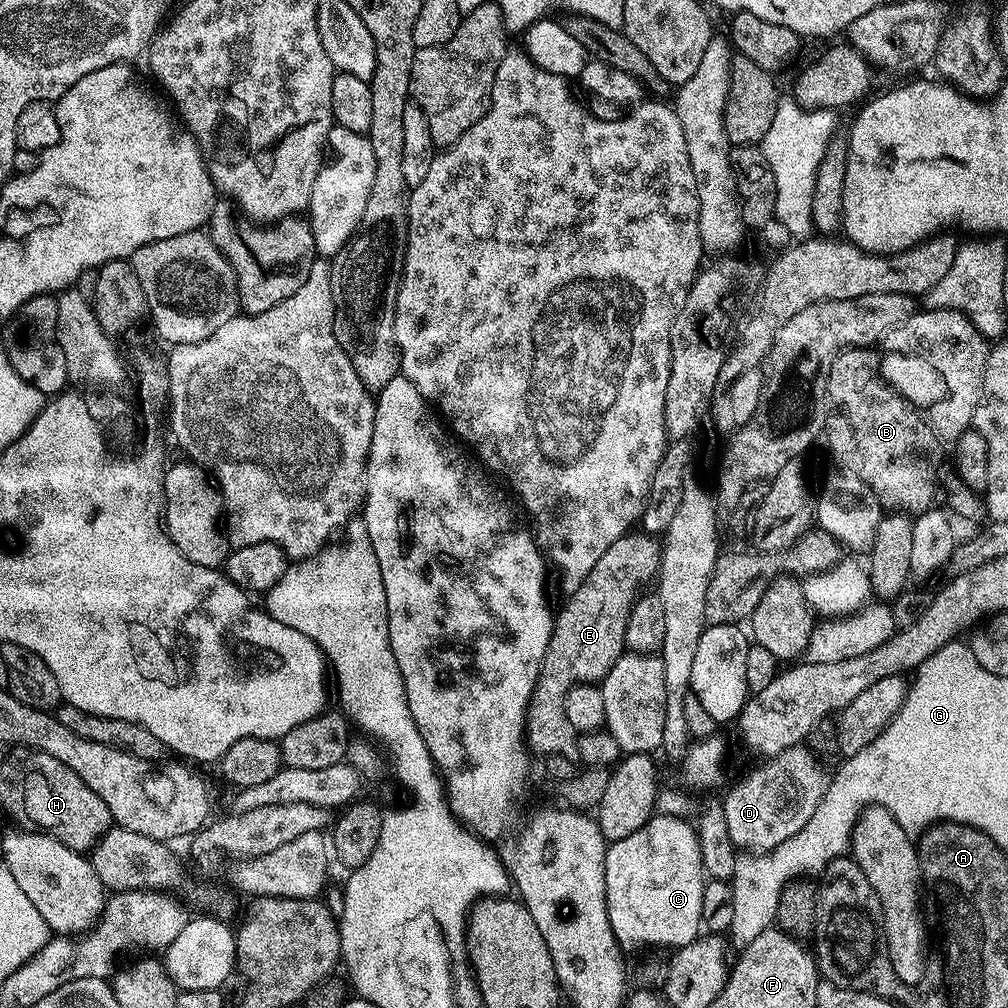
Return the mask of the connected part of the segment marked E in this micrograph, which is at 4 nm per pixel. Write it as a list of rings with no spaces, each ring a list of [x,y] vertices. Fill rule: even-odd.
[[[633,530],[627,532],[594,566],[587,580],[571,593],[568,605],[561,612],[557,611],[552,625],[552,637],[546,646],[544,661],[540,664],[540,673],[532,691],[532,702],[528,705],[526,721],[526,740],[533,753],[540,752],[544,756],[562,754],[562,758],[578,761],[577,731],[570,726],[570,718],[566,718],[566,694],[576,684],[596,684],[603,681],[604,675],[624,655],[626,645],[626,622],[630,618],[630,610],[634,606],[637,596],[641,595],[644,580],[655,581],[660,571],[660,554],[662,544],[653,533],[647,530]]]

